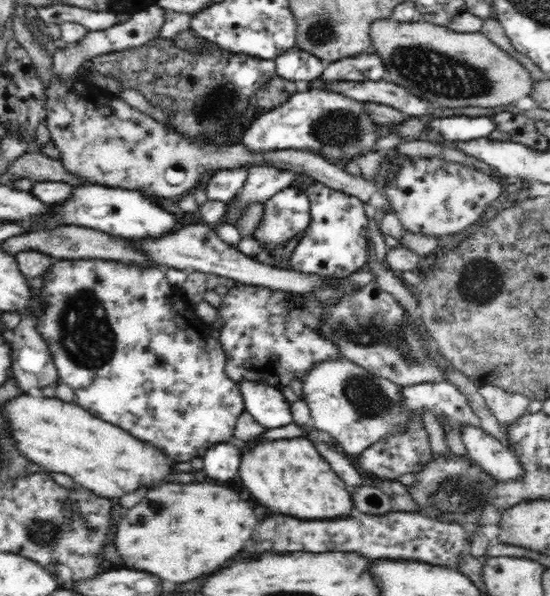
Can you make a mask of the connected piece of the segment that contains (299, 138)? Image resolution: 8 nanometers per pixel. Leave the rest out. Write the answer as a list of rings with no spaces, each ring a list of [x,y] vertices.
[[[308,90],[294,93],[283,105],[261,112],[250,129],[243,133],[246,152],[262,155],[272,151],[292,149],[322,150],[329,157],[341,158],[366,154],[381,137],[376,122],[366,114],[365,106],[336,91]]]

